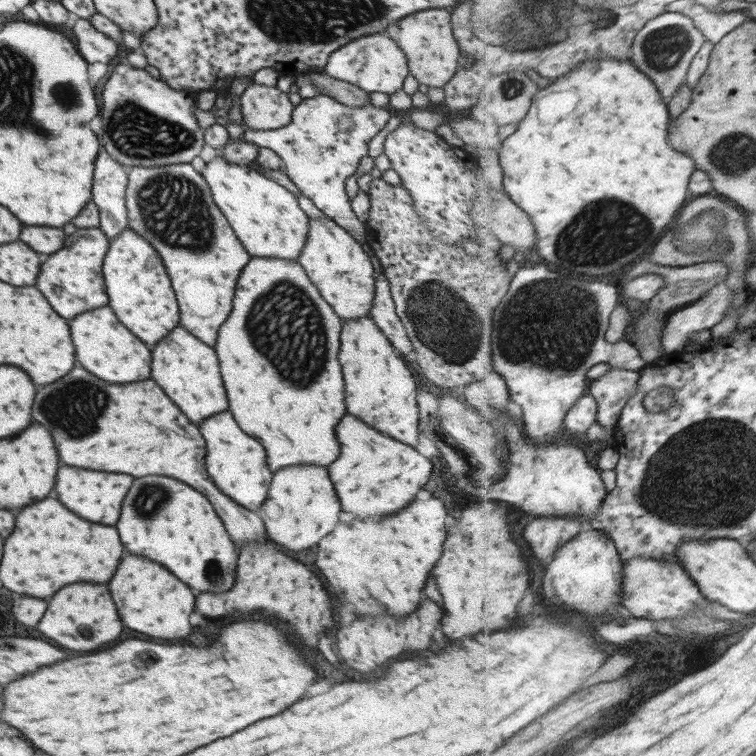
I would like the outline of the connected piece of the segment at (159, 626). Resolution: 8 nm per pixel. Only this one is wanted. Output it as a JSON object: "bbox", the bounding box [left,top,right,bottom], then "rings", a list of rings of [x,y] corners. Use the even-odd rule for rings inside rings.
{"bbox":[109,556,193,644],"rings":[[[123,556],[109,582],[109,592],[119,612],[119,620],[129,630],[149,636],[159,644],[177,642],[191,634],[189,614],[193,612],[193,594],[185,584],[177,582],[169,570],[157,566],[157,562],[153,564],[145,558]]]}

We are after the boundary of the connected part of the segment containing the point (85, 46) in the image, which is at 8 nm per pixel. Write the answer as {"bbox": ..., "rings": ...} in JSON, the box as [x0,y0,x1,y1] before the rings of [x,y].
{"bbox":[71,19,117,64],"rings":[[[76,19],[71,34],[77,42],[76,50],[85,62],[103,62],[107,64],[117,52],[117,42],[105,34],[93,29],[85,19]]]}

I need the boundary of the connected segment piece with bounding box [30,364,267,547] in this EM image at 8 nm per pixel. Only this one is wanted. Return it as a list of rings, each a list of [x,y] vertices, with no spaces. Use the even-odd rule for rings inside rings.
[[[75,364],[69,370],[69,374],[65,374],[65,378],[59,378],[59,382],[53,382],[35,391],[30,415],[34,422],[41,424],[51,434],[61,464],[97,470],[97,472],[129,474],[129,476],[157,474],[157,476],[174,477],[175,480],[205,495],[215,514],[221,519],[229,538],[237,547],[263,542],[267,538],[264,524],[255,512],[235,505],[231,498],[221,494],[217,486],[209,482],[205,474],[205,462],[203,462],[206,454],[205,442],[198,427],[191,424],[186,416],[179,414],[177,406],[173,406],[173,402],[165,398],[161,388],[151,378],[133,382],[129,386],[113,386],[113,384],[105,384],[103,380],[97,380],[97,376],[89,374],[85,368]]]

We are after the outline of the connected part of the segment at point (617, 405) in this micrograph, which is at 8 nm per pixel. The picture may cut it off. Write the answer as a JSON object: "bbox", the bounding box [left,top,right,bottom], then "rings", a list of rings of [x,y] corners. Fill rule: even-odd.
{"bbox":[588,367,641,426],"rings":[[[612,367],[605,376],[590,380],[588,394],[595,397],[598,402],[597,420],[601,426],[616,426],[620,422],[622,411],[627,406],[628,401],[632,398],[638,388],[641,373],[627,370],[625,368]]]}

